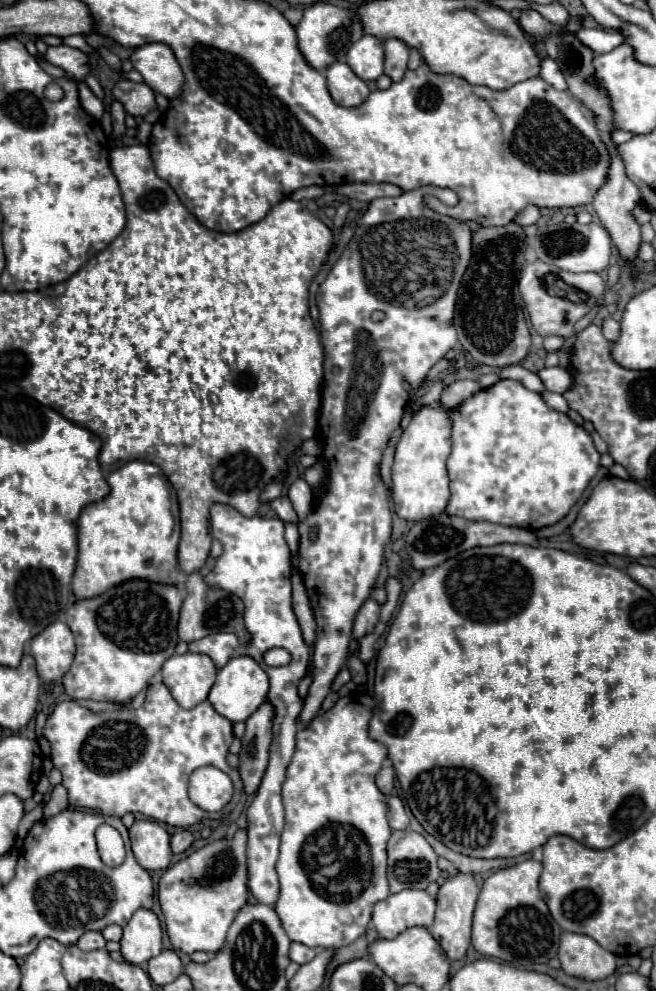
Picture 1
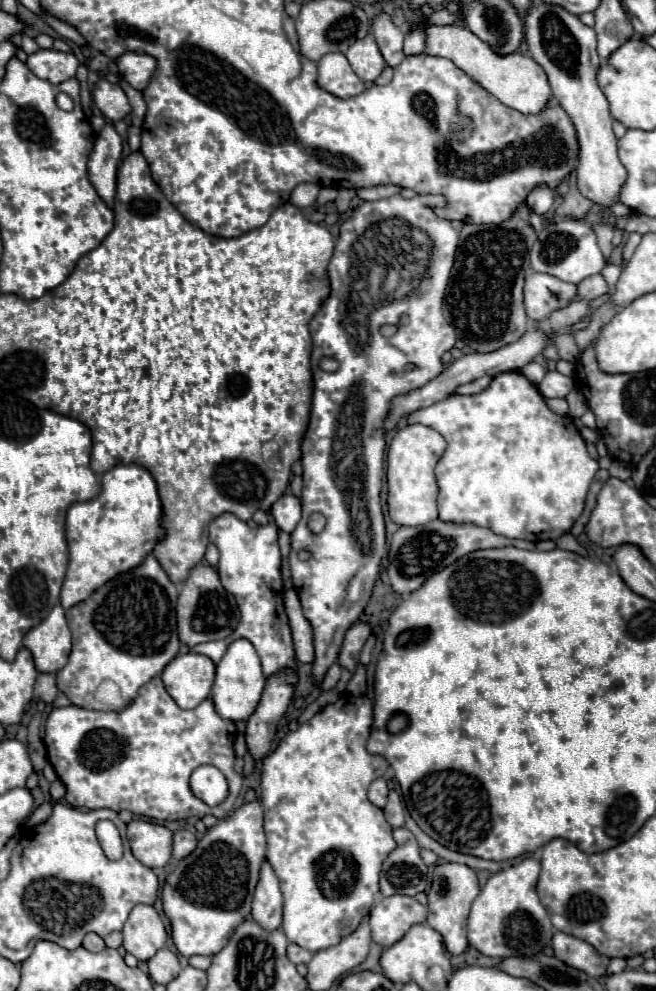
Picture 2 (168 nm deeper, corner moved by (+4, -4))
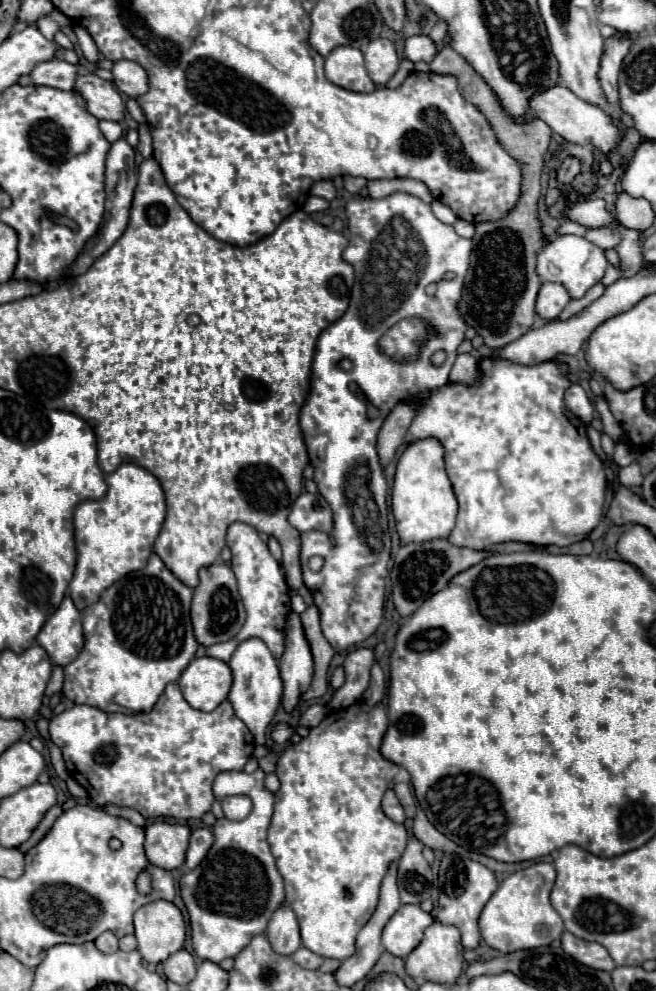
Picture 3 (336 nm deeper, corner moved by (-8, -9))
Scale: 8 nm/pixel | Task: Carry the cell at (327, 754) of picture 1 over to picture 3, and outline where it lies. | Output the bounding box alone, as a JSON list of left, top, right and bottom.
[267,702,407,960]

